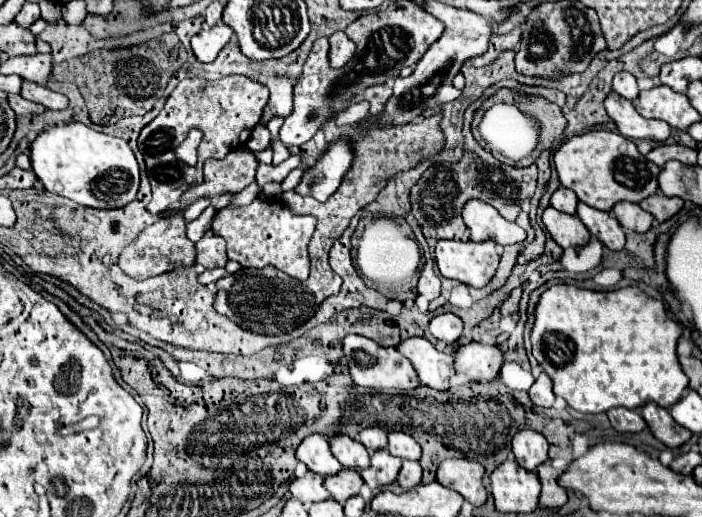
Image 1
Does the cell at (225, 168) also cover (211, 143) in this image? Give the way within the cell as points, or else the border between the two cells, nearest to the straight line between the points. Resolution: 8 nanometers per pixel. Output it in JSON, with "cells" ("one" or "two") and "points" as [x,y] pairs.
{"cells":"two","points":[[177,205],[182,195],[189,188],[202,184],[204,180],[203,166],[208,159],[224,159],[232,149],[245,147]]}

